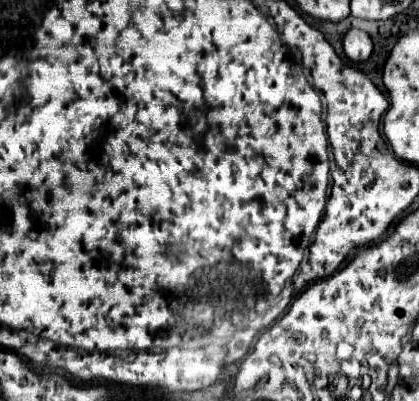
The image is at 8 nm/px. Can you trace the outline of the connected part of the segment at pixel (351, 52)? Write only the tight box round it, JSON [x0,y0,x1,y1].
[344,30,372,62]

